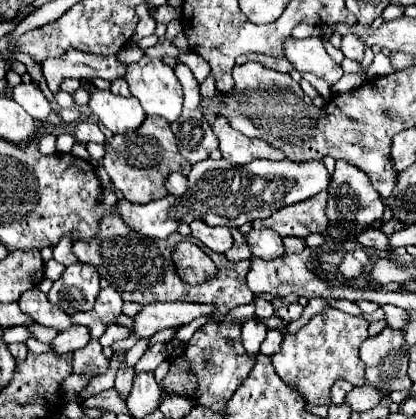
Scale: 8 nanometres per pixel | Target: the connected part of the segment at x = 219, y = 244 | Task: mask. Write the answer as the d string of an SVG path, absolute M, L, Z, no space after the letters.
M191 222L191 236L201 240L213 252L225 254L233 246L233 238L227 226L207 226L205 222Z

